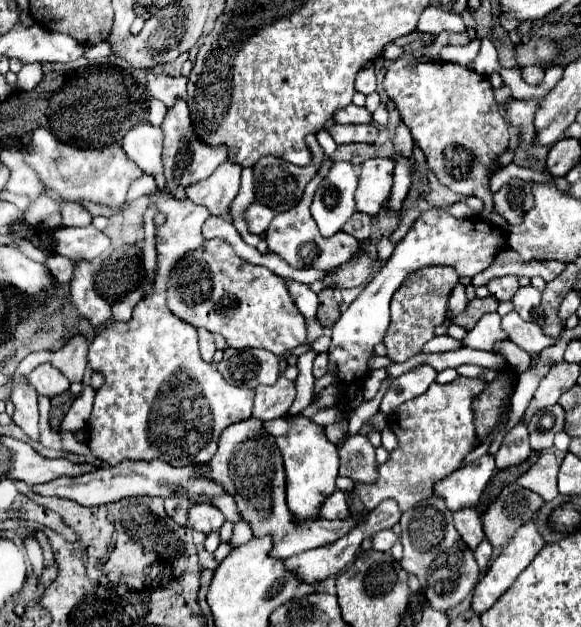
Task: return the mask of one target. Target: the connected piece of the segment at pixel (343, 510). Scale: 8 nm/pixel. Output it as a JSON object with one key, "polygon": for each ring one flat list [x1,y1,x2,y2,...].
{"polygon":[[335,490,331,496,327,496,323,500,323,504,319,506,319,518,325,518,325,520,335,520,335,518,347,518,351,512,349,512,349,506,347,506,347,500,345,500,345,492,341,490]]}

